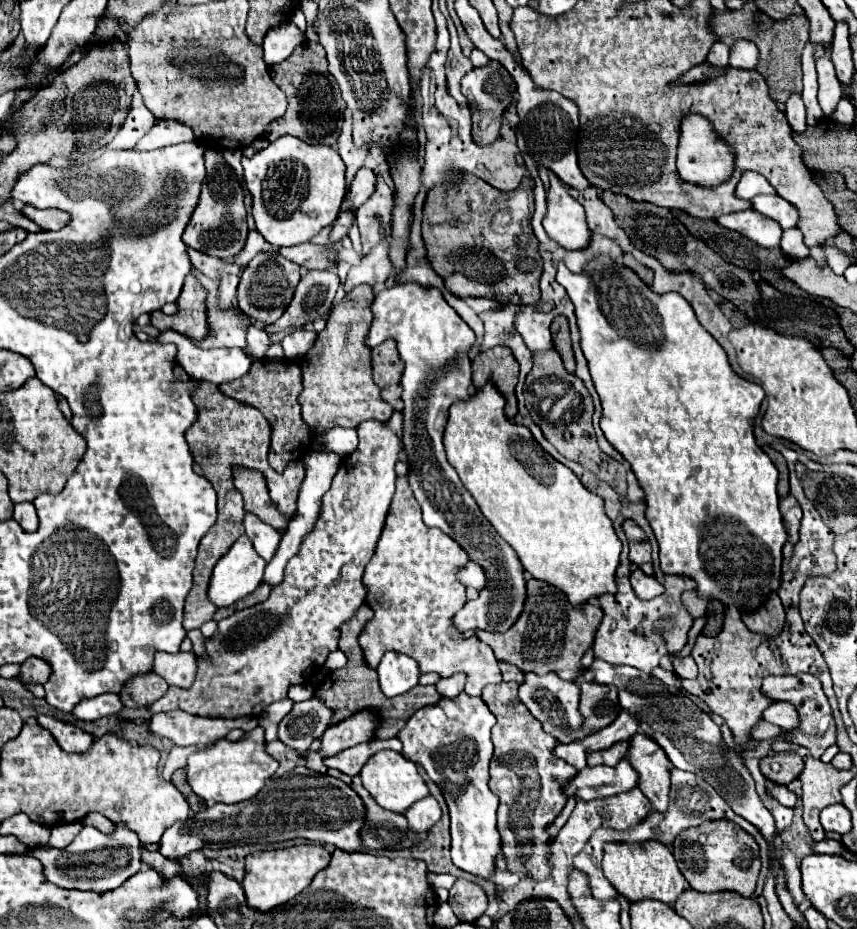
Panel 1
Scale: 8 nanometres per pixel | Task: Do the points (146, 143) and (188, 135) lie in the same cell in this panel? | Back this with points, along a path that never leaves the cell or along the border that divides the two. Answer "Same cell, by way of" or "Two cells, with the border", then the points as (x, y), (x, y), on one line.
Same cell, by way of (167, 135)

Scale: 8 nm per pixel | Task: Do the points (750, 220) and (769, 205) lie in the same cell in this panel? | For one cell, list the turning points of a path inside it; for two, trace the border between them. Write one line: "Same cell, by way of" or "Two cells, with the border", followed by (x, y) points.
Two cells, with the border (750, 207), (753, 210), (756, 210), (757, 212), (760, 212), (761, 214), (764, 214), (765, 216), (772, 218), (773, 220), (776, 220), (784, 229)

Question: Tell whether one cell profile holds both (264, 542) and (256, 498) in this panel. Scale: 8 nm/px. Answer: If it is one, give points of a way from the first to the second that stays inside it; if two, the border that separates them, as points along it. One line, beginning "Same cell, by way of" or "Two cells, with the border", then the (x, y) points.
Two cells, with the border (246, 512), (254, 514), (255, 516), (257, 516), (259, 520), (265, 522), (265, 524), (268, 524), (269, 526), (276, 528), (278, 531), (282, 531)

